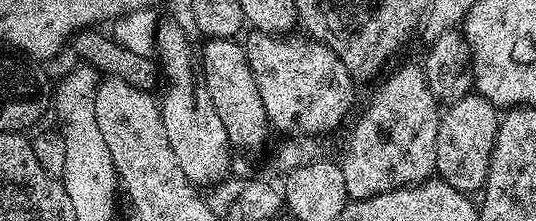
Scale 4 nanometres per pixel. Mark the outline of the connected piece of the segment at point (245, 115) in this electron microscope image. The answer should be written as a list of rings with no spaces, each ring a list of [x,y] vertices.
[[[209,38],[204,43],[201,52],[199,48],[199,72],[211,94],[211,102],[215,102],[215,111],[223,122],[223,130],[227,130],[229,143],[234,149],[257,152],[271,133],[271,125],[267,110],[263,110],[263,98],[259,98],[259,86],[255,86],[255,74],[251,74],[251,66],[247,62],[244,43],[233,38]]]

